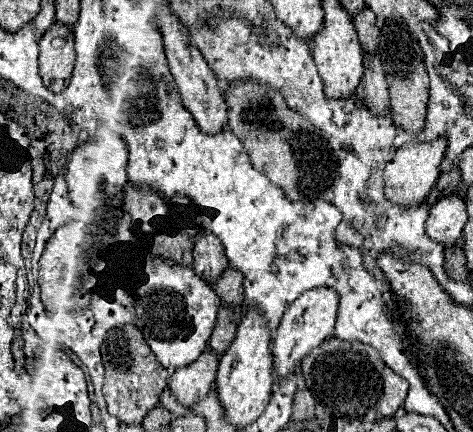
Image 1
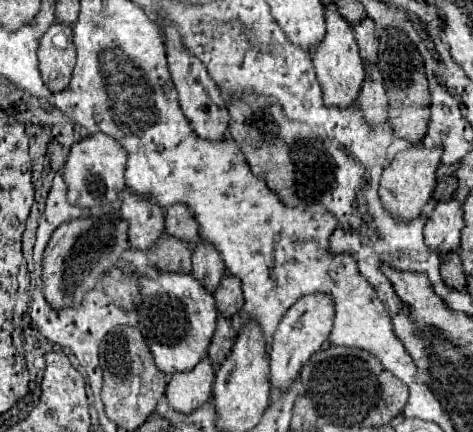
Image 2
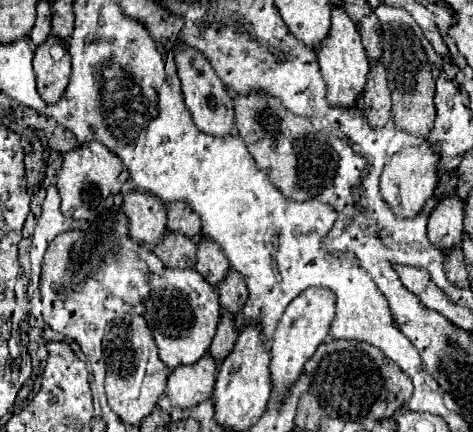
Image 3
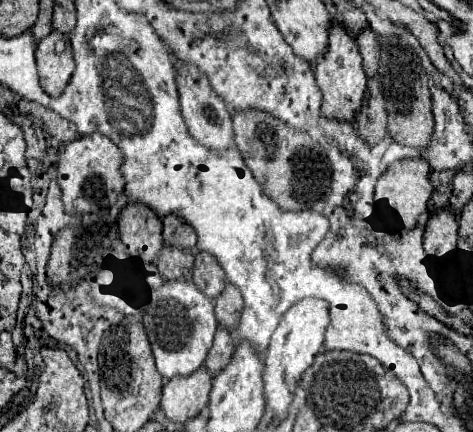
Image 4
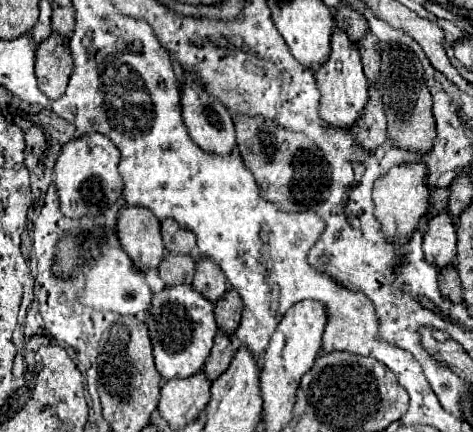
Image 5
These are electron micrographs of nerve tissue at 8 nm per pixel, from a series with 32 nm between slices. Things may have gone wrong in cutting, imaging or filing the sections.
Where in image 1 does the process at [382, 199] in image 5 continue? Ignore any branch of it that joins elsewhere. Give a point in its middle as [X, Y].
[410, 176]

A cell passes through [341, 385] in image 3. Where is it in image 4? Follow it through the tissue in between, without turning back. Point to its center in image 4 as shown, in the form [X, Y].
[343, 387]

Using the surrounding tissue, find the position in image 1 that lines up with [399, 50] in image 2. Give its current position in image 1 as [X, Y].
[400, 46]

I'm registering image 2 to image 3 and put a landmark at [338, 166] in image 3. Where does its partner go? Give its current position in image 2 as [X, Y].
[334, 175]

